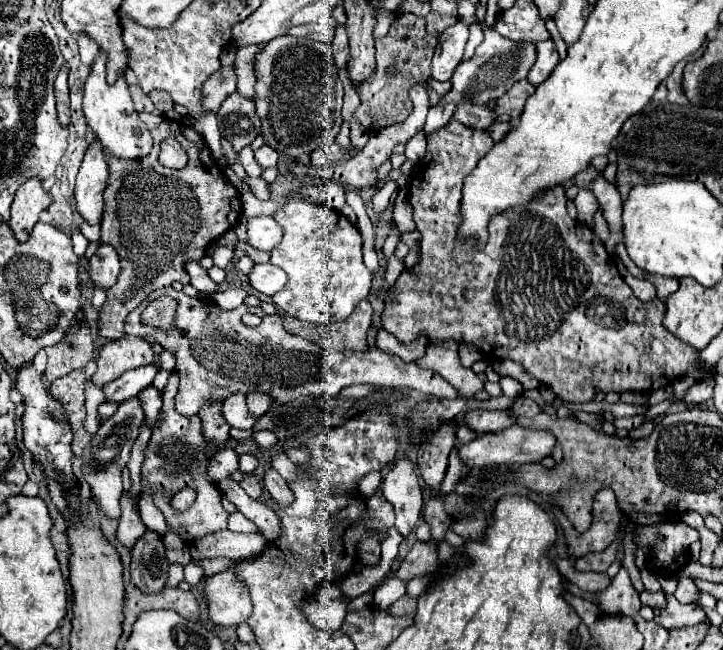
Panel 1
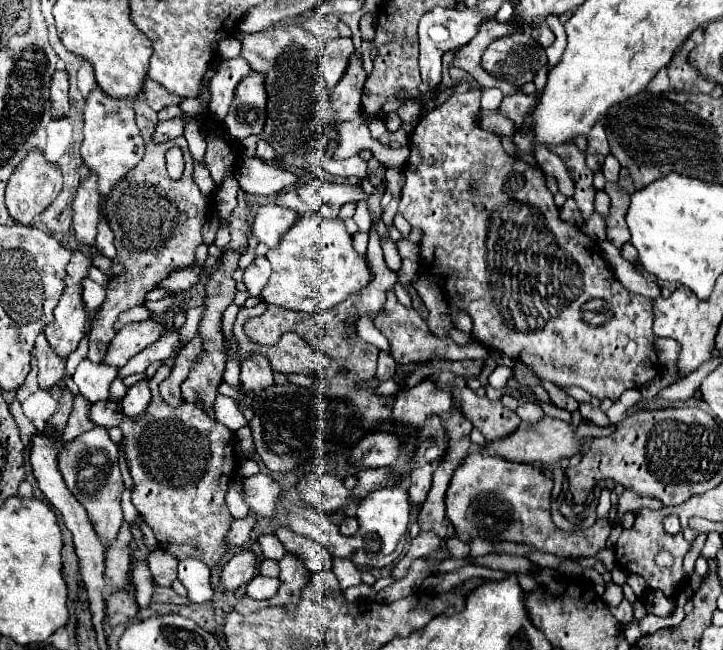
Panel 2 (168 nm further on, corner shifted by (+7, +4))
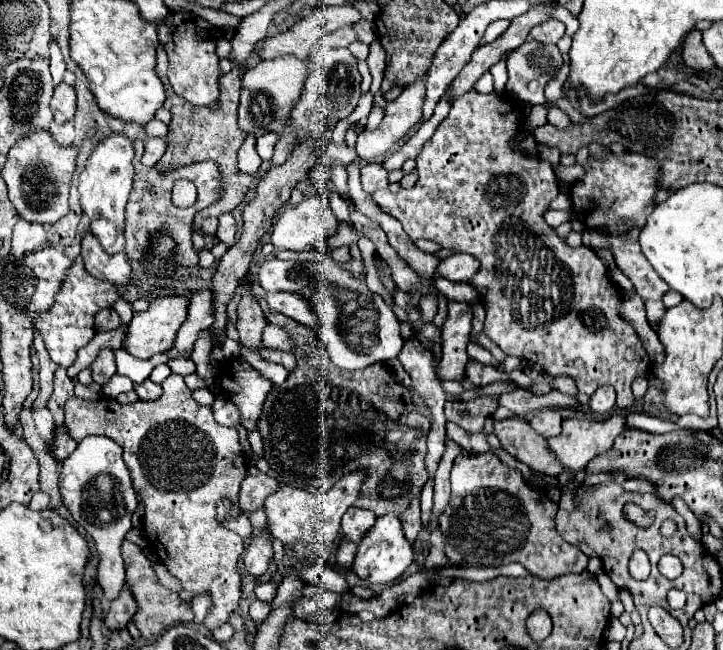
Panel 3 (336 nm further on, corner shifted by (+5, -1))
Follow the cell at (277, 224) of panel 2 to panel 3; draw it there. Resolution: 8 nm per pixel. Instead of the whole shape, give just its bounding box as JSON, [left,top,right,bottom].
[270,196,340,250]

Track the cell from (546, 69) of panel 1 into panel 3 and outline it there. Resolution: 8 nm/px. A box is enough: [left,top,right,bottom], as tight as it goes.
[530,18,564,44]

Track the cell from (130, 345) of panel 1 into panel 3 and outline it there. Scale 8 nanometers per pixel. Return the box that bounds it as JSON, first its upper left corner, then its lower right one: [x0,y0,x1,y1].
[122,296,190,360]

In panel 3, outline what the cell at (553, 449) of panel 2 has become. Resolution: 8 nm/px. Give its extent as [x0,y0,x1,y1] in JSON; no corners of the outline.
[550,414,626,472]

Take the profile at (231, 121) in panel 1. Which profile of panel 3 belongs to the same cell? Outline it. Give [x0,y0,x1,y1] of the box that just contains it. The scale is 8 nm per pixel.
[238,56,312,136]

